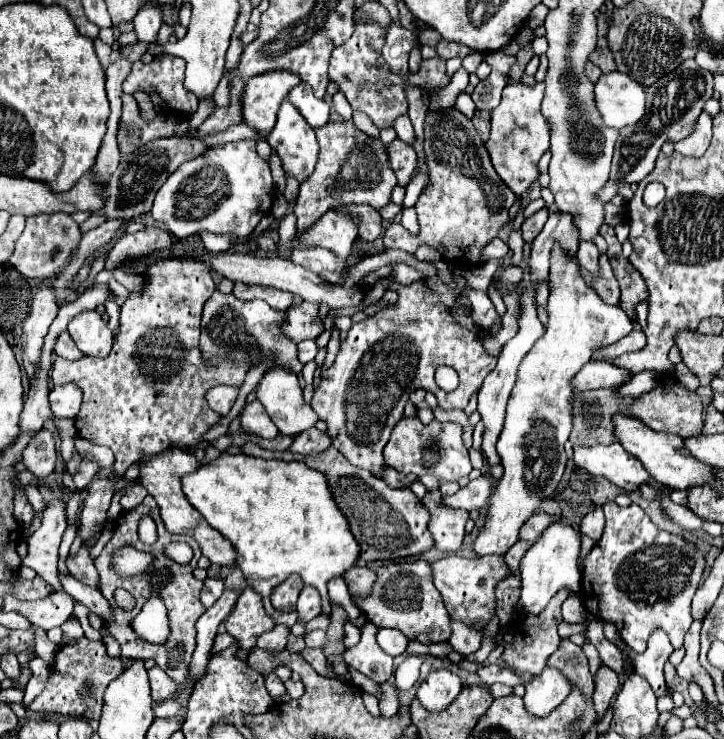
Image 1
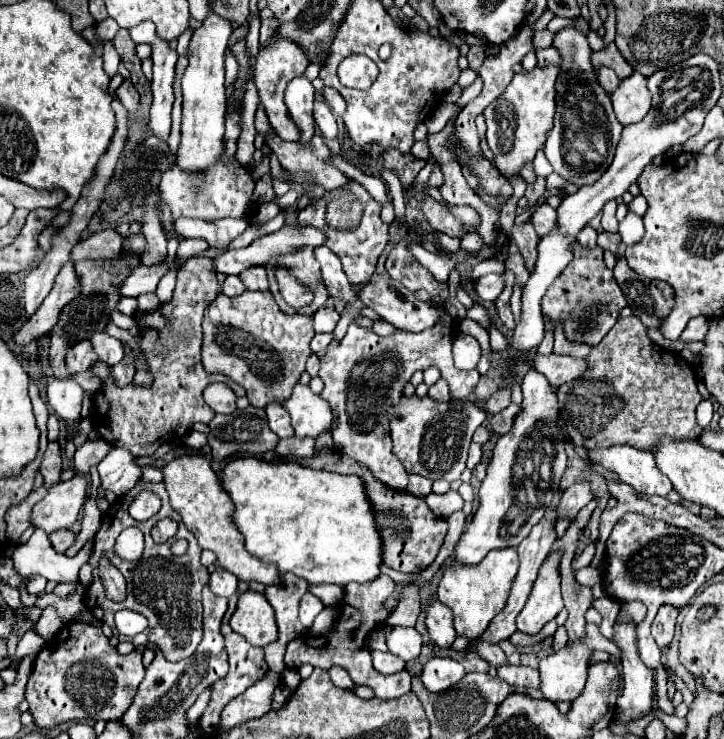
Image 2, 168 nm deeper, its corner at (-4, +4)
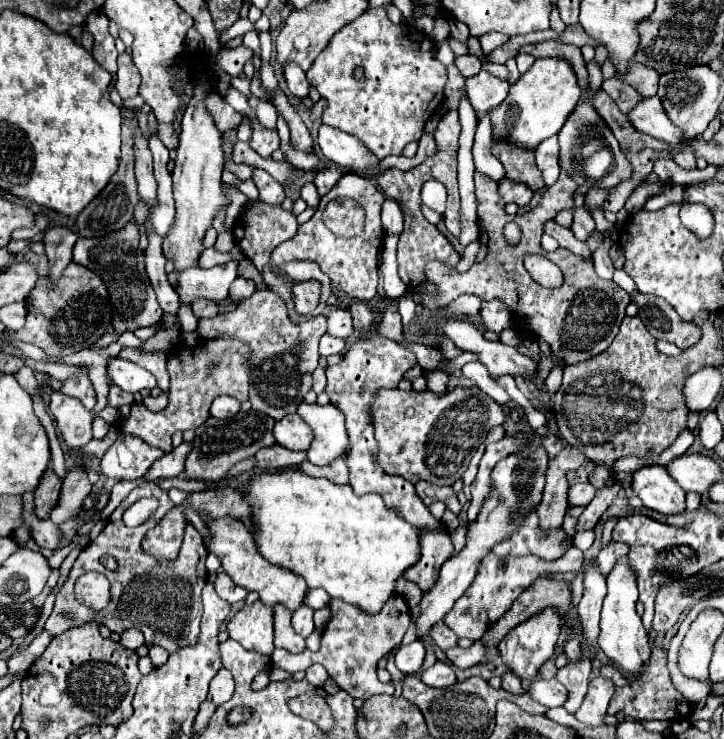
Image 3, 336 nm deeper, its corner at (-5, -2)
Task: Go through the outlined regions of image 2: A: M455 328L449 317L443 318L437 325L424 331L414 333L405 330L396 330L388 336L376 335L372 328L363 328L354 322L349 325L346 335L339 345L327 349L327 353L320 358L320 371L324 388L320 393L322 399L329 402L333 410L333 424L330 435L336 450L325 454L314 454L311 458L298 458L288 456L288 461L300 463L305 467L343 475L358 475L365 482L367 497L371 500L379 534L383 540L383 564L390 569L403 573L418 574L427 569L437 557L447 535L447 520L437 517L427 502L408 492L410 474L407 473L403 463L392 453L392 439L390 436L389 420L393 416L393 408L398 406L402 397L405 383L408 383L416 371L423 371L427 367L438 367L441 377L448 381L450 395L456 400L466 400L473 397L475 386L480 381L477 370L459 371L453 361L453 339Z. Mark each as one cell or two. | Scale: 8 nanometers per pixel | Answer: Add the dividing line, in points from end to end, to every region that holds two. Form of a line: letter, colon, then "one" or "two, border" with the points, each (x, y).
A: two, border (336, 450), (341, 450), (347, 454), (363, 466), (376, 480), (388, 488), (407, 492)

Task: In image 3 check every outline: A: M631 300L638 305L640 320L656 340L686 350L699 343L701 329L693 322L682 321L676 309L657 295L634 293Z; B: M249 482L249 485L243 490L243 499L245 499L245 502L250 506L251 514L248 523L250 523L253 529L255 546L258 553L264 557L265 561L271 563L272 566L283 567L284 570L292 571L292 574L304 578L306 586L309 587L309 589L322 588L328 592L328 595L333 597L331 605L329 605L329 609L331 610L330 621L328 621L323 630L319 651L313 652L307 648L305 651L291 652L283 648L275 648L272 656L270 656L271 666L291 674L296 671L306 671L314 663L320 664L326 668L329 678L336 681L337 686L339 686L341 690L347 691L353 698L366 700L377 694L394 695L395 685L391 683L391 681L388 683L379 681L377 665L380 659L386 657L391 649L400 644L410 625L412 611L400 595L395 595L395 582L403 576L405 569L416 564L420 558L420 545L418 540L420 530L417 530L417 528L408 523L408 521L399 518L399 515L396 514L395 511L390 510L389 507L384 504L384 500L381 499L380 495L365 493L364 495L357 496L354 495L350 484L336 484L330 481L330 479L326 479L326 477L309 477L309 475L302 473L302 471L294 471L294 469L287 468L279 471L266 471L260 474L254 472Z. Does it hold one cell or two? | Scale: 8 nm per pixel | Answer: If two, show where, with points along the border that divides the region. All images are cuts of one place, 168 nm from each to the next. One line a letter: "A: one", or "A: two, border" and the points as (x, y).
A: one
B: two, border (394, 594), (392, 593), (374, 613), (342, 598), (333, 598)

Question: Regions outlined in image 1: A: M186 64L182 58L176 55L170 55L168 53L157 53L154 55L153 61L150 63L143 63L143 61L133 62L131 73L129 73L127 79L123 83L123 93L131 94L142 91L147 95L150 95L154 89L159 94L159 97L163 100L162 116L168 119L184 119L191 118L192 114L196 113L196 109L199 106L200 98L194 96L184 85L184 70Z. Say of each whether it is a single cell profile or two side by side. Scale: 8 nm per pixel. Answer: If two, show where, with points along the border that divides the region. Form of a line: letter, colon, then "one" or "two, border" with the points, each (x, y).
A: one

